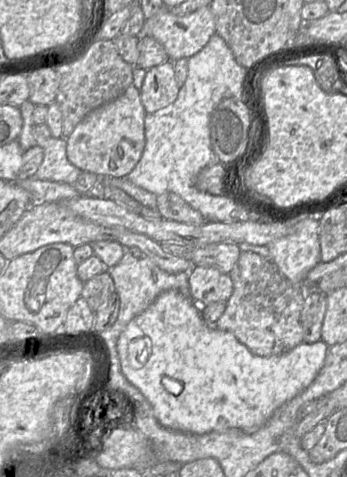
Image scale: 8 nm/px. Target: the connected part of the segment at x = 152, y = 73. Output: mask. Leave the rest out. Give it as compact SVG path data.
M167 60L146 71L140 97L147 114L172 104L178 93L173 61Z

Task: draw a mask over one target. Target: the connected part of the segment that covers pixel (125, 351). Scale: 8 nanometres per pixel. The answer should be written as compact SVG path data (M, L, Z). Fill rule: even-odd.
M176 290L162 292L141 314L133 318L117 340L121 371L150 403L158 422L169 429L192 434L240 429L253 433L284 403L307 388L324 364L329 346L322 340L301 342L277 356L262 357L250 352L230 332L206 323L200 306Z

